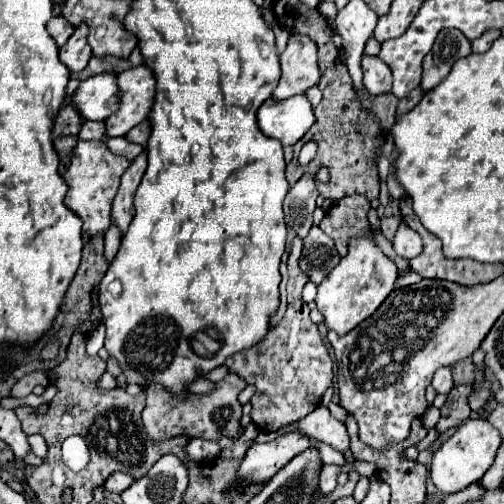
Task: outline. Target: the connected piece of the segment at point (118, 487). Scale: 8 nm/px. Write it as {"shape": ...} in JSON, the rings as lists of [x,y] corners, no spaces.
{"shape":[[[113,472],[107,480],[105,480],[105,490],[111,494],[119,494],[123,488],[129,488],[129,484],[133,482],[131,474],[125,472]]]}

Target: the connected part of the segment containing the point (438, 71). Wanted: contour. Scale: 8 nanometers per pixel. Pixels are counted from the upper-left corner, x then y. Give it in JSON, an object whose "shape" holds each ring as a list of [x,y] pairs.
{"shape":[[[455,28],[441,30],[433,48],[429,50],[429,54],[423,60],[421,88],[425,92],[435,88],[439,82],[443,82],[447,78],[453,64],[467,54],[471,54],[471,42],[467,40],[467,36],[463,36],[463,32],[459,32]]]}

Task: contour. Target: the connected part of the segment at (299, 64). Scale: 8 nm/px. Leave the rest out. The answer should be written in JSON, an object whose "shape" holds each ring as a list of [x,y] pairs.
{"shape":[[[291,36],[285,52],[281,54],[283,78],[273,90],[275,100],[287,100],[305,94],[319,84],[321,72],[317,66],[317,44],[309,36]]]}

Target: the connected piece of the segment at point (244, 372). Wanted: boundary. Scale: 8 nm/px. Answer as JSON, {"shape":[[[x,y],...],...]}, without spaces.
{"shape":[[[295,238],[291,254],[289,254],[289,262],[287,262],[287,266],[289,266],[289,282],[287,282],[287,302],[289,302],[289,306],[287,306],[287,312],[285,312],[283,320],[275,328],[269,328],[267,336],[259,344],[255,344],[249,350],[237,352],[235,356],[231,356],[231,360],[227,360],[227,366],[229,366],[231,372],[235,372],[243,380],[247,380],[247,384],[255,384],[257,392],[251,398],[251,404],[253,404],[251,418],[263,432],[275,432],[275,430],[291,424],[291,422],[301,420],[309,412],[313,412],[319,406],[321,396],[325,394],[325,390],[333,384],[333,360],[331,360],[331,356],[329,356],[329,352],[327,352],[327,348],[321,340],[321,332],[319,332],[317,324],[313,324],[309,320],[309,306],[301,298],[303,284],[307,282],[307,274],[301,272],[301,268],[299,268],[301,252],[303,252],[303,240]]]}

